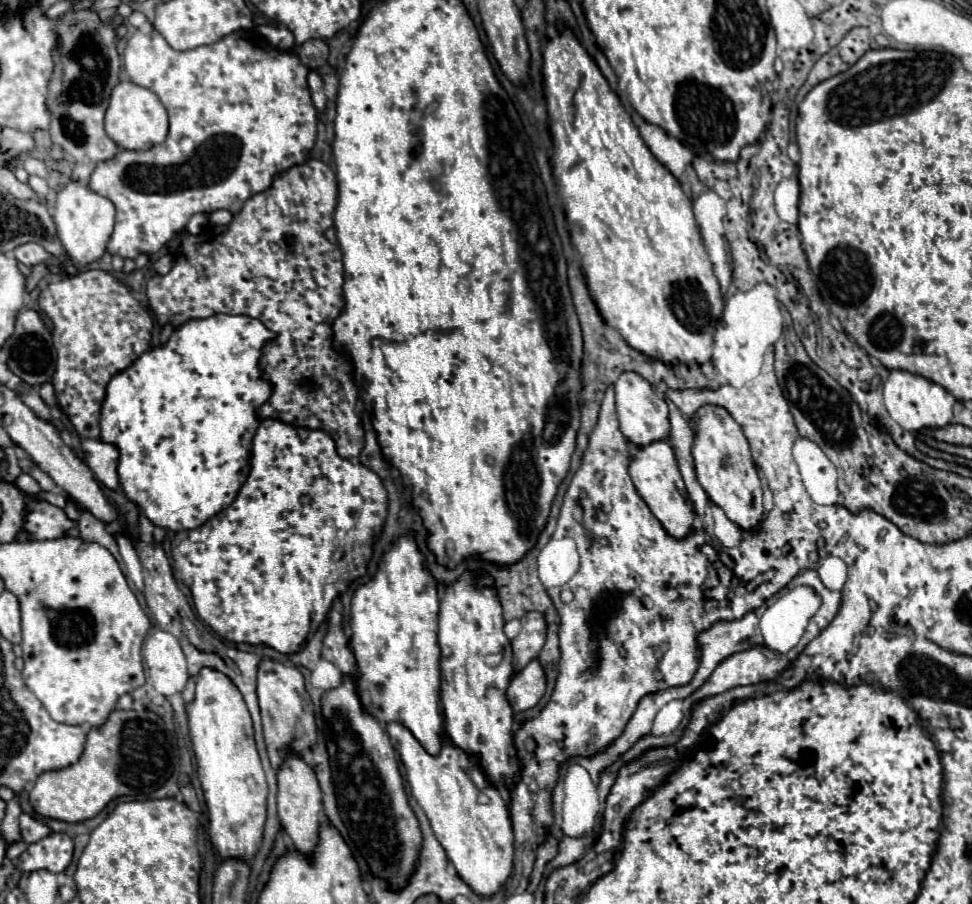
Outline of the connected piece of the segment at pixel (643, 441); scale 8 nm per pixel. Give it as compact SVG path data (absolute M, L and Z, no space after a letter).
M623 372L619 380L615 382L615 402L617 402L617 418L619 418L619 428L623 436L635 446L635 448L645 448L653 442L667 440L671 432L669 424L669 408L667 402L661 400L651 384L643 380L635 372Z

